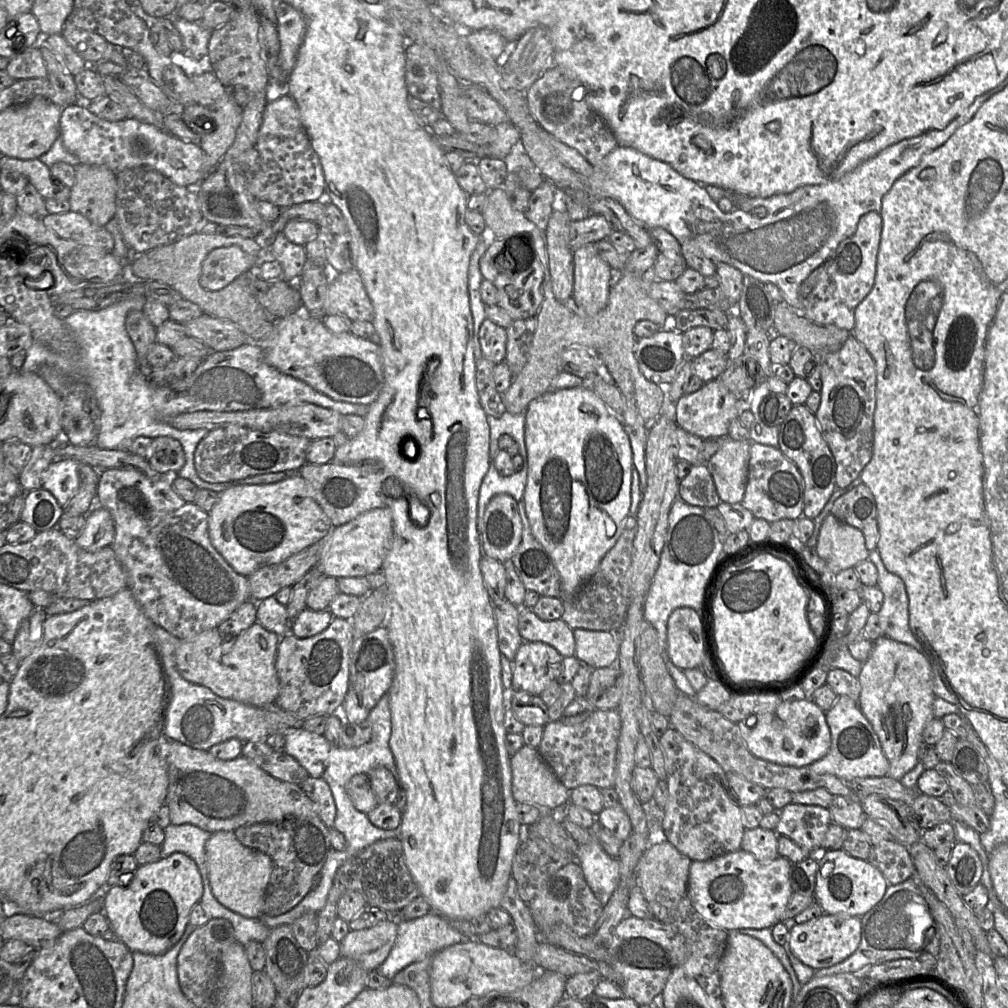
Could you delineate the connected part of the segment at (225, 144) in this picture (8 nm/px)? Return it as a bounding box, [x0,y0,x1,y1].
[181,91,243,173]

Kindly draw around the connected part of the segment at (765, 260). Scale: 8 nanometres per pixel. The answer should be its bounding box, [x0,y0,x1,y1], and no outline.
[558,91,991,312]

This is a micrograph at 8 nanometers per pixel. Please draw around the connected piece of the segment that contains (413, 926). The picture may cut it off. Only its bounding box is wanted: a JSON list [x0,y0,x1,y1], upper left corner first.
[376,911,471,980]

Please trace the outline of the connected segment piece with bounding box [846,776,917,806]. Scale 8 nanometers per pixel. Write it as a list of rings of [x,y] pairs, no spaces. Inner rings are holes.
[[[889,776],[855,778],[846,783],[860,799],[866,795],[880,795],[911,806],[917,796],[916,788],[907,788]]]

